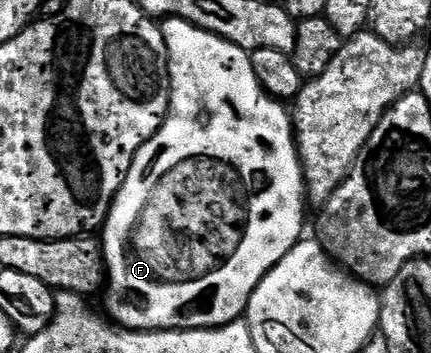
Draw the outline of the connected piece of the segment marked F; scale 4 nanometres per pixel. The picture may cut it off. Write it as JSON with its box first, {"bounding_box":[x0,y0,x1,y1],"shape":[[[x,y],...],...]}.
{"bounding_box":[101,18,304,330],"shape":[[[168,18],[162,23],[161,29],[167,45],[171,77],[171,112],[163,121],[163,127],[137,152],[117,196],[111,201],[107,221],[101,227],[107,294],[105,314],[110,321],[125,330],[208,330],[240,321],[246,315],[249,300],[263,277],[304,237],[303,166],[299,162],[299,149],[295,147],[292,115],[284,103],[263,91],[257,76],[253,76],[253,64],[248,51],[183,18]]]}

